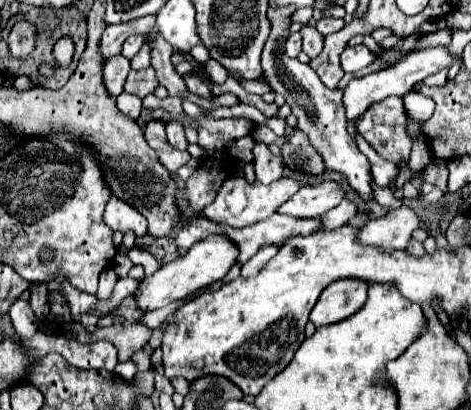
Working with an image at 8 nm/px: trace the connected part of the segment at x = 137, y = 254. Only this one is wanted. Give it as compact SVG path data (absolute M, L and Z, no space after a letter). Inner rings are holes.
M133 247L133 249L129 249L127 251L127 257L135 263L135 265L143 265L143 269L145 269L145 277L151 277L161 265L155 261L155 267L151 265L151 253L149 251L145 251L145 249L141 249L141 247Z

